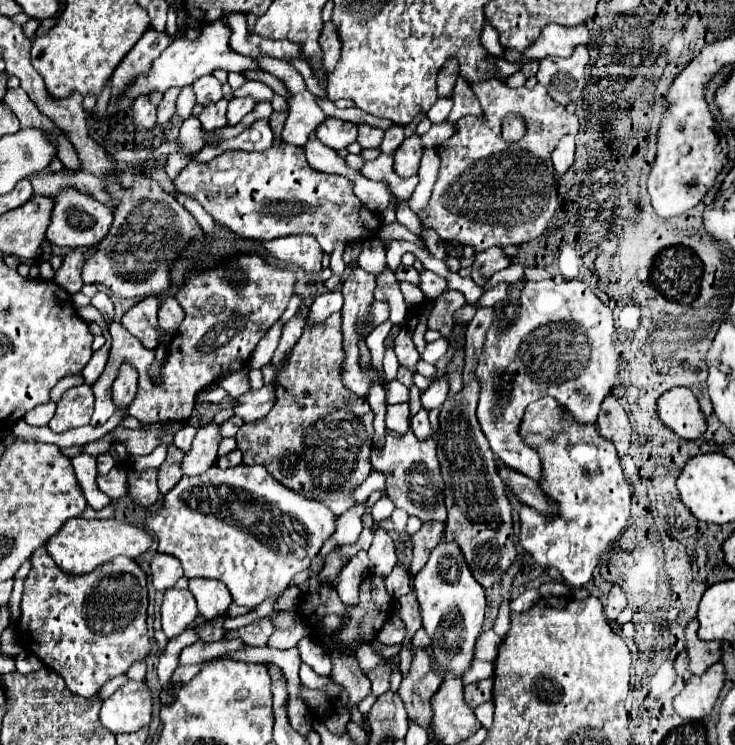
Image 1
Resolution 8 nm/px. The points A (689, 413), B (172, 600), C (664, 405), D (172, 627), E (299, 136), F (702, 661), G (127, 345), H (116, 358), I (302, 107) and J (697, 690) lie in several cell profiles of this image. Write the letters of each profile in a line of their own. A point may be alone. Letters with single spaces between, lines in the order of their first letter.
A C
B D
E I
F
G H
J

